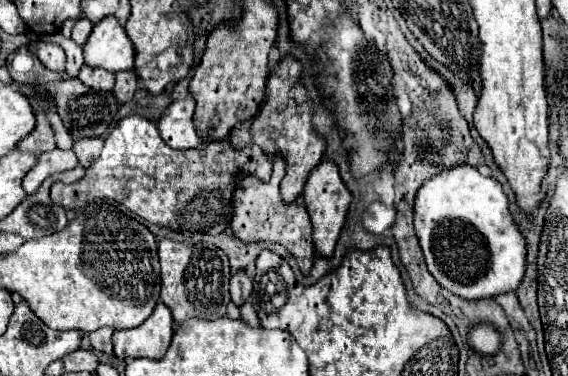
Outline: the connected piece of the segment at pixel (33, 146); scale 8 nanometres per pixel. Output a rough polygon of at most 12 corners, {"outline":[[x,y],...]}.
{"outline":[[36,110],[36,128],[18,142],[18,150],[40,154],[56,148],[54,132]]}

